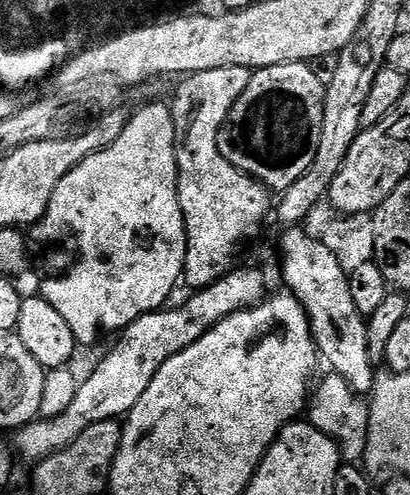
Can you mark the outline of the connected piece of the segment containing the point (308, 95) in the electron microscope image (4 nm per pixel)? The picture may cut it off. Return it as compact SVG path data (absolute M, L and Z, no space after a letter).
M303 62L257 69L251 75L244 94L240 94L236 106L232 106L226 125L218 135L220 154L224 154L224 158L232 162L232 166L236 166L241 172L248 174L253 180L259 180L278 194L288 191L306 173L308 166L312 166L312 161L316 159L316 150L320 147L326 85L323 77L318 77L310 68L313 67Z

